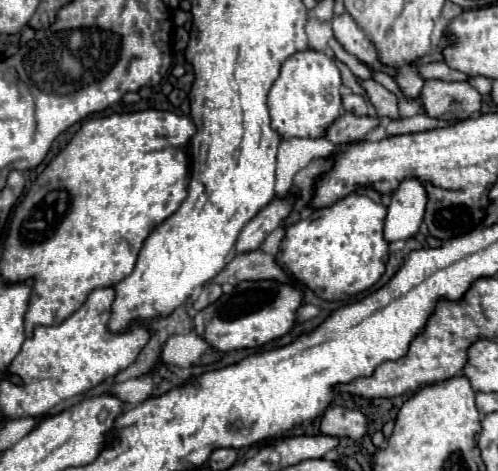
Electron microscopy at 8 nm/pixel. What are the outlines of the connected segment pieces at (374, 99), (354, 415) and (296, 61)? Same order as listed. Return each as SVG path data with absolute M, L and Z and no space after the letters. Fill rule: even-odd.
M366 80L360 84L364 86L364 90L368 92L368 98L372 102L372 106L378 110L380 116L388 116L390 120L400 120L400 112L398 112L398 98L388 92L384 86L380 86L374 80Z
M332 406L326 410L320 422L320 430L326 436L336 436L336 438L352 438L360 440L368 434L370 428L370 418L362 414L360 410L348 410L344 406Z
M312 48L292 54L288 60L284 60L280 76L268 94L272 128L282 138L320 138L326 132L326 126L330 126L330 122L344 112L340 84L342 78L332 56Z

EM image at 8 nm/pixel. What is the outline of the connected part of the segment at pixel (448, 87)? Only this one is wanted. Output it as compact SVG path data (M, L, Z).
M428 80L420 96L426 114L450 122L470 118L480 110L482 96L468 82L440 82Z

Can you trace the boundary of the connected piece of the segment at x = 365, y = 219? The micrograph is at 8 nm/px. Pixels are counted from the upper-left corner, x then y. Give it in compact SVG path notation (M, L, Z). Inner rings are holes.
M360 188L346 198L338 200L336 204L328 208L320 208L316 216L308 220L300 220L286 228L286 236L280 244L278 252L278 264L290 272L296 280L304 282L308 288L314 290L314 294L322 300L340 300L342 296L356 296L364 290L368 290L372 284L380 280L384 274L386 262L388 262L388 242L384 238L384 218L386 218L386 206L382 204L382 194L372 188Z

